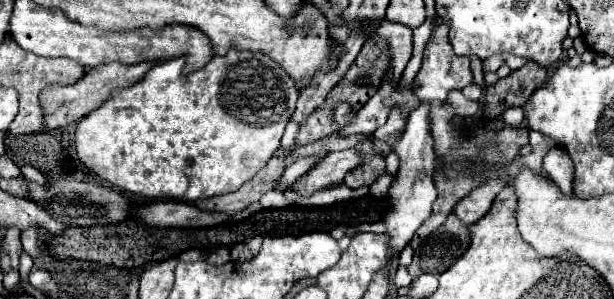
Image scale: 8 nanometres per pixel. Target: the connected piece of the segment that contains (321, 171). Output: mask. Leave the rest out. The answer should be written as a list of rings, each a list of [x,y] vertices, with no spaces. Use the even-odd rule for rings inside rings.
[[[355,149],[329,153],[311,171],[301,175],[291,185],[291,191],[299,193],[303,197],[309,197],[309,195],[313,195],[315,191],[319,191],[319,189],[323,189],[327,185],[341,183],[345,173],[355,169],[357,165],[361,165],[361,161],[359,161],[359,151],[355,151]]]

